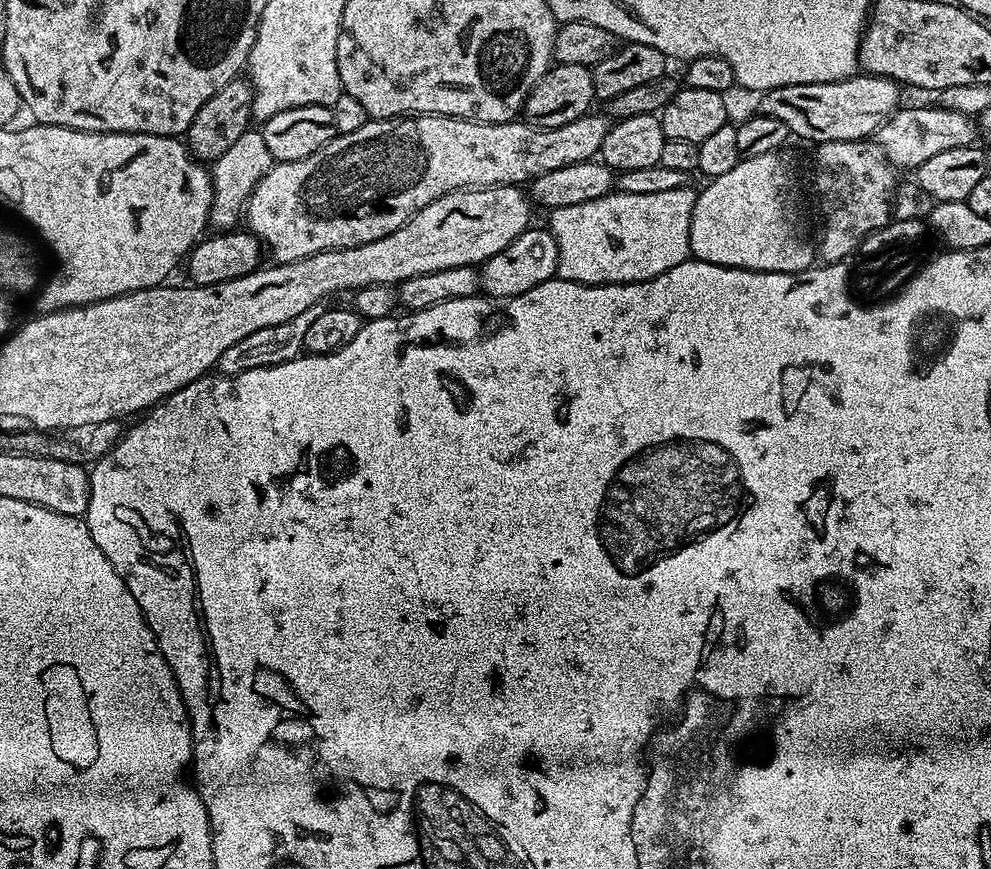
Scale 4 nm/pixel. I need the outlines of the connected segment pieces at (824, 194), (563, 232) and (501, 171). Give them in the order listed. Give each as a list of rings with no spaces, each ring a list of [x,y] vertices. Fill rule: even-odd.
[[[847,140],[846,142],[826,142],[815,145],[816,173],[812,176],[812,184],[816,187],[816,196],[820,199],[820,236],[818,232],[818,256],[824,262],[844,262],[855,248],[863,245],[864,237],[874,230],[886,226],[893,219],[892,201],[898,187],[897,169],[880,151],[875,143],[868,144],[863,140]]]
[[[685,186],[678,190],[661,190],[658,194],[626,194],[619,190],[613,190],[607,196],[594,198],[586,202],[578,202],[578,206],[562,206],[551,209],[552,216],[546,221],[552,236],[558,246],[558,266],[556,276],[562,280],[578,282],[579,284],[633,284],[654,278],[658,274],[666,274],[674,266],[678,266],[682,261],[690,256],[690,218],[694,214],[694,202],[696,201],[697,189],[692,186]]]
[[[409,114],[395,120],[374,120],[369,118],[366,126],[354,130],[354,134],[337,134],[332,141],[323,144],[314,154],[297,160],[281,160],[273,163],[272,167],[260,181],[253,186],[252,192],[247,198],[246,207],[243,209],[243,219],[248,219],[247,231],[252,232],[260,239],[261,245],[273,257],[278,264],[289,264],[295,260],[305,260],[319,252],[329,252],[339,248],[353,248],[366,242],[378,242],[378,238],[386,238],[398,226],[402,226],[418,210],[430,206],[438,198],[442,198],[451,192],[458,192],[466,188],[495,188],[497,184],[515,184],[517,186],[527,185],[529,182],[538,179],[542,174],[550,174],[550,170],[562,170],[562,166],[577,164],[583,160],[593,159],[599,153],[602,142],[606,138],[610,127],[610,120],[607,115],[595,116],[589,114],[578,118],[574,122],[566,122],[566,126],[557,128],[542,128],[532,122],[513,122],[510,124],[479,124],[473,120],[459,120],[457,116],[426,116],[423,114]]]

